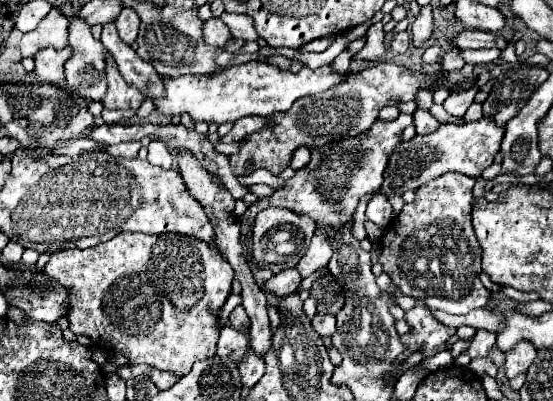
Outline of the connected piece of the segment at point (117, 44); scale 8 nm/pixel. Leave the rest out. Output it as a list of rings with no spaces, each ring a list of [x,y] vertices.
[[[110,21],[110,23],[104,25],[100,41],[104,43],[104,47],[110,51],[110,55],[118,63],[118,69],[120,69],[122,77],[126,79],[126,83],[136,85],[140,91],[144,91],[146,87],[150,87],[148,91],[154,97],[162,95],[162,83],[160,83],[158,73],[154,71],[154,67],[150,67],[150,63],[142,61],[128,43],[124,43],[118,37],[114,21]]]

